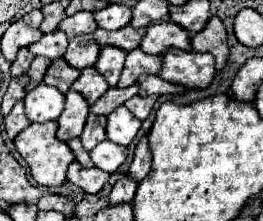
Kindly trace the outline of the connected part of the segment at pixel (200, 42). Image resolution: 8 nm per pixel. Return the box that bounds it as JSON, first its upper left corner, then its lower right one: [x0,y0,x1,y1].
[191,17,229,71]

